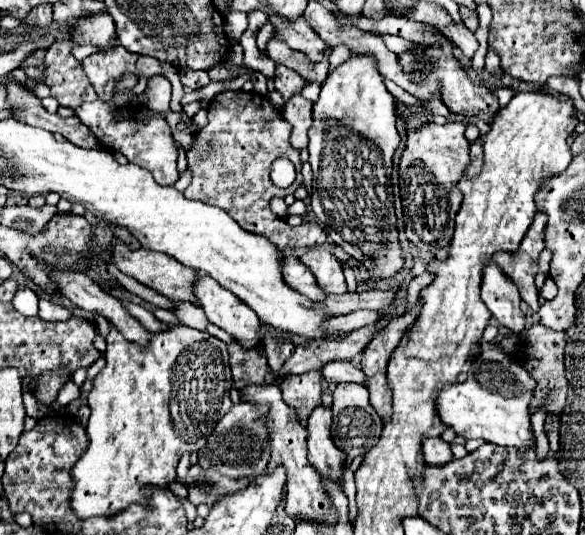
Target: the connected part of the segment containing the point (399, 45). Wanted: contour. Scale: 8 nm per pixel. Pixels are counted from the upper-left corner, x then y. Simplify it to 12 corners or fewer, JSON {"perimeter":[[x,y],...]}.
{"perimeter":[[380,35],[387,48],[397,55],[419,53],[414,43],[395,35]]}

